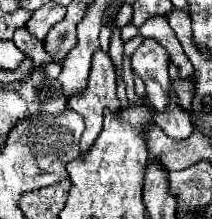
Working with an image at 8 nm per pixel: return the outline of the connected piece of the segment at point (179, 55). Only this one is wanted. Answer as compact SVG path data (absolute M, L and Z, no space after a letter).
M154 16L150 20L146 20L140 26L140 34L144 38L154 38L160 46L164 46L164 50L168 52L168 56L172 58L172 62L178 66L180 70L180 78L190 78L194 74L194 68L190 64L190 60L186 58L174 30L170 28L166 16Z

